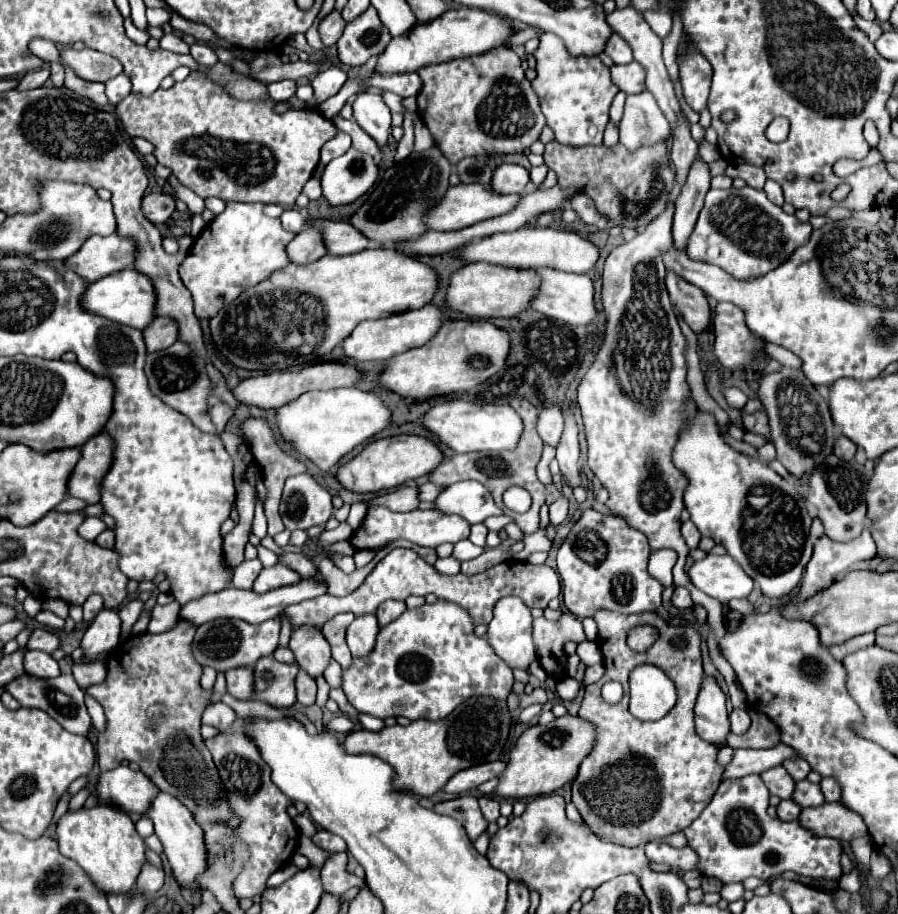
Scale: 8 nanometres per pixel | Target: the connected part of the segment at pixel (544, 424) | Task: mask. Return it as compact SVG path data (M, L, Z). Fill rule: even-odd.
M542 407L538 417L538 433L546 445L556 447L564 431L564 417L558 407Z

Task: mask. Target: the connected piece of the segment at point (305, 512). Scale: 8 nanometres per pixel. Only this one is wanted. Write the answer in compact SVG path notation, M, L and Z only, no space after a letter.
M308 473L286 479L280 515L288 531L324 525L332 517L332 495Z

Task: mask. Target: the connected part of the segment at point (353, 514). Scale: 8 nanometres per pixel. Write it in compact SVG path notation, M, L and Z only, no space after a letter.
M354 503L354 505L352 505L350 515L348 515L348 519L346 519L346 523L352 527L352 531L358 529L358 525L364 521L364 513L366 513L364 503Z

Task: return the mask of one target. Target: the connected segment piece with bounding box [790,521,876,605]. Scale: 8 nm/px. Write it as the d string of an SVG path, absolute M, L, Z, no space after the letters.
M868 521L866 527L862 531L862 535L860 535L856 541L850 541L850 543L836 543L836 541L832 541L832 539L828 539L828 537L818 539L818 543L814 545L812 559L810 559L810 563L806 565L806 573L804 573L804 579L802 579L802 583L800 583L800 587L798 587L798 593L790 599L790 603L800 605L802 601L814 597L818 591L828 589L834 581L842 579L842 577L848 573L848 567L850 567L852 563L874 557L874 555L876 555L876 545L874 545L872 535L870 535L868 529L870 523L872 523L872 521Z

